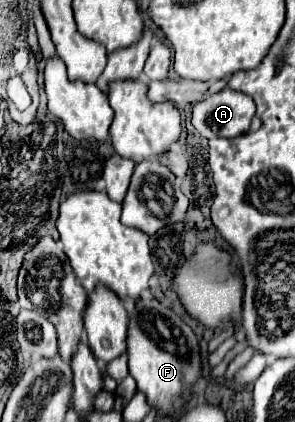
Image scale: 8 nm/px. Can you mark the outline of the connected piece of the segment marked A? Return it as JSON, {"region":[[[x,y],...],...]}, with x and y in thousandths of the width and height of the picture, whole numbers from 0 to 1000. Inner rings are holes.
{"region":[[[756,209],[736,223],[695,227],[654,256],[654,299],[695,327],[810,322],[837,313],[864,275],[864,242],[824,218]]]}

